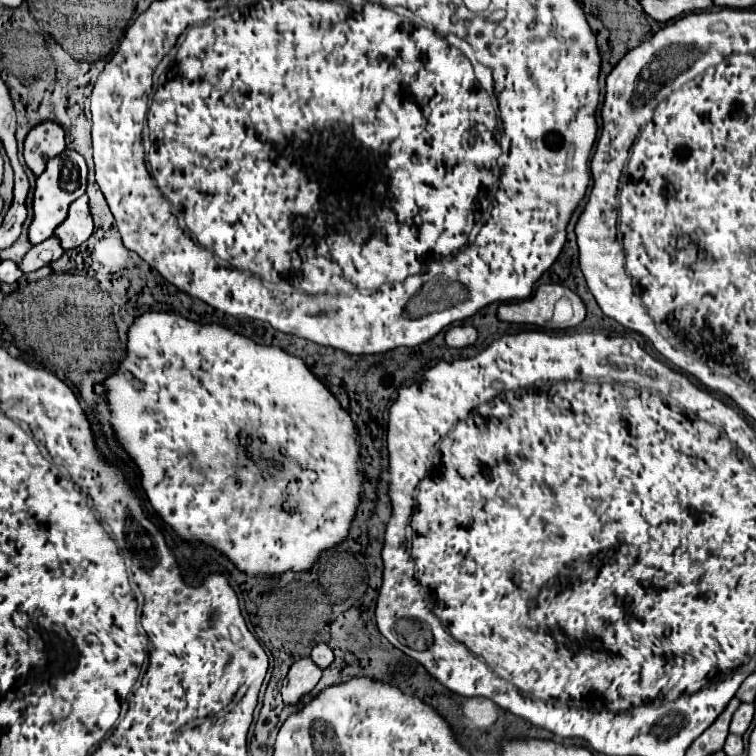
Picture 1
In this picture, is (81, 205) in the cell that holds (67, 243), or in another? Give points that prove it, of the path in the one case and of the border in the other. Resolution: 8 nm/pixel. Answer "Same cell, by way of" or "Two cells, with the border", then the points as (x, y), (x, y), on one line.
Same cell, by way of (74, 222)

